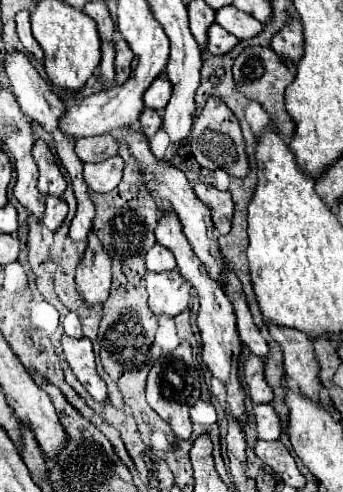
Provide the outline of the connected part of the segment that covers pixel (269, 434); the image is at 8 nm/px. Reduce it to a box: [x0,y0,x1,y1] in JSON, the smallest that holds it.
[255,405,281,441]

